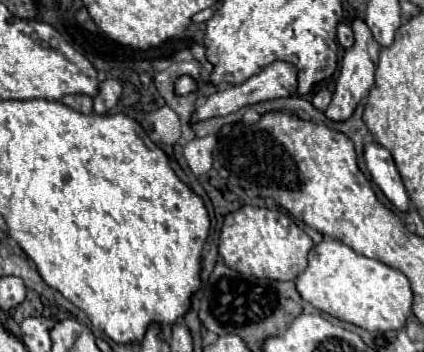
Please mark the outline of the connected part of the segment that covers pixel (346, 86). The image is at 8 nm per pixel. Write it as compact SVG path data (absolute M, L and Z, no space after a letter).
M355 19L351 23L351 27L353 27L353 33L355 33L355 45L351 49L347 49L345 55L343 55L341 75L337 79L331 105L325 111L327 119L331 119L331 121L347 121L353 115L355 107L361 103L361 99L367 97L367 93L369 93L369 89L371 89L371 85L375 81L375 67L377 67L377 59L379 59L379 49L381 47L373 39L369 27L361 19Z

